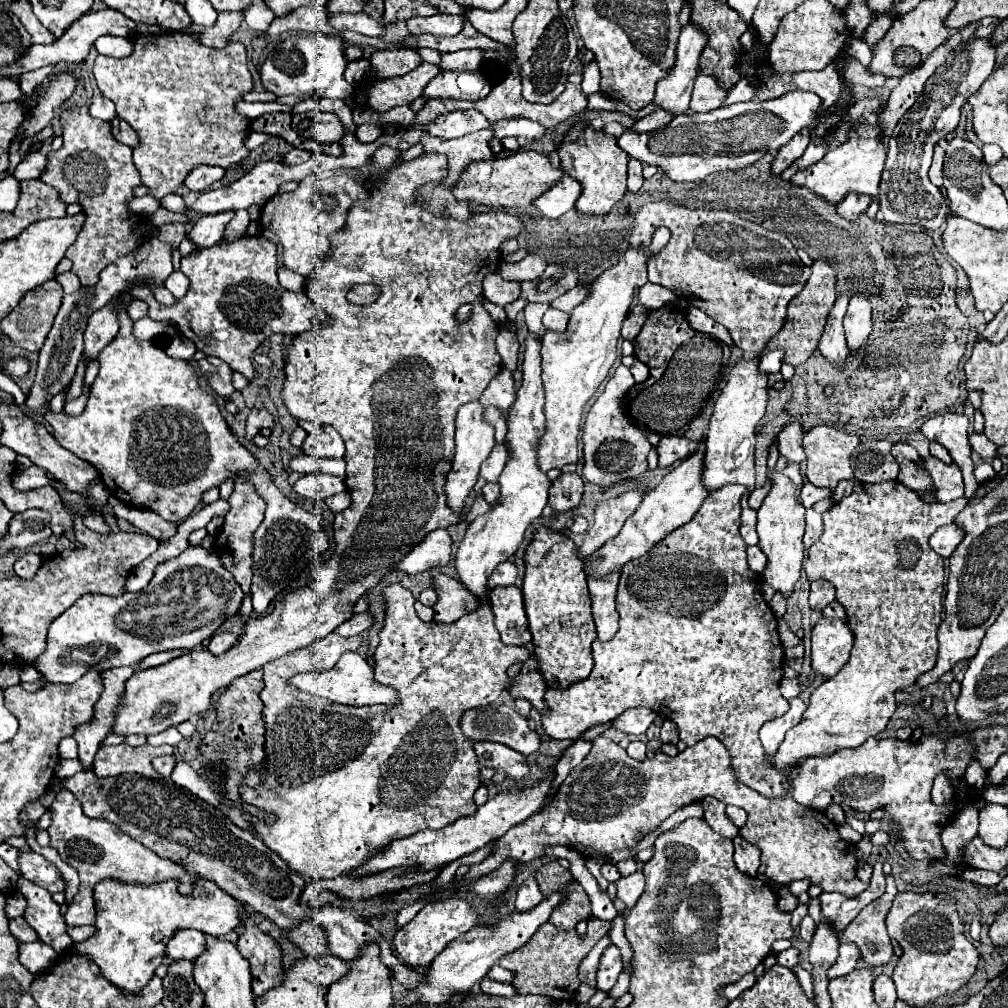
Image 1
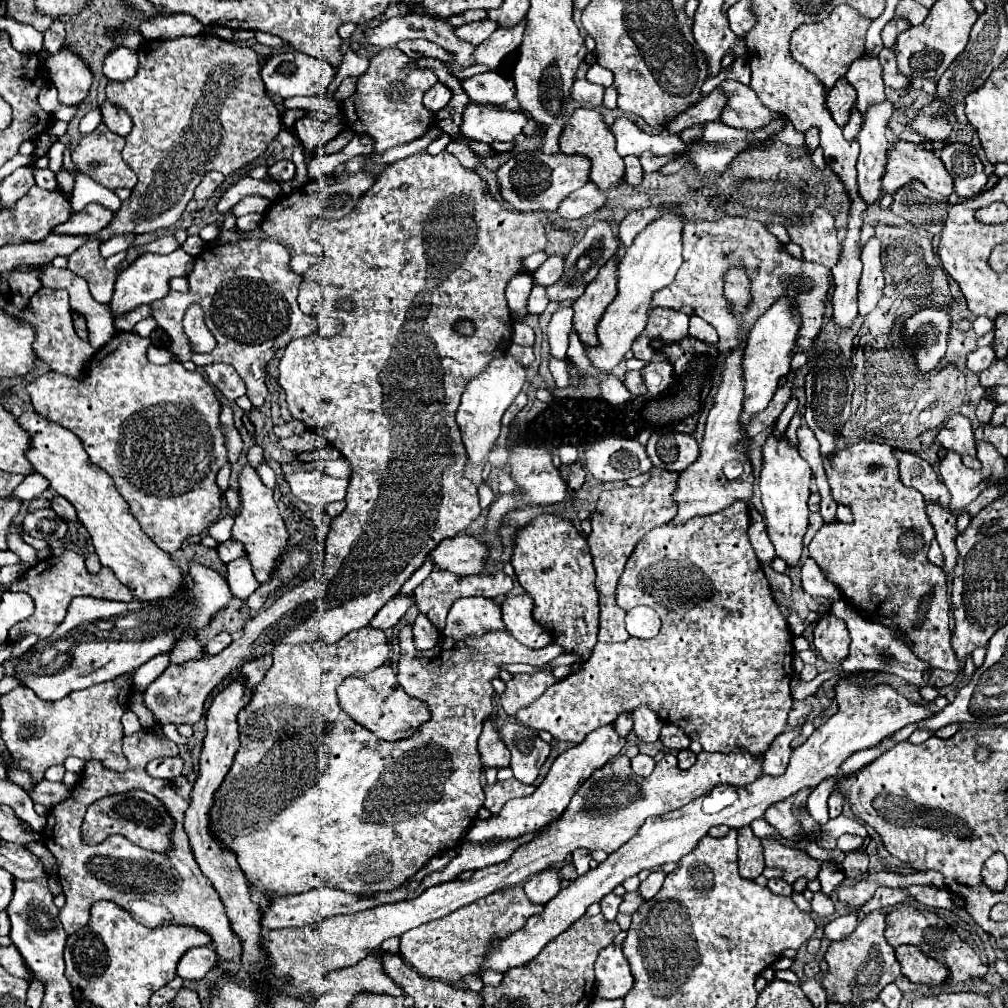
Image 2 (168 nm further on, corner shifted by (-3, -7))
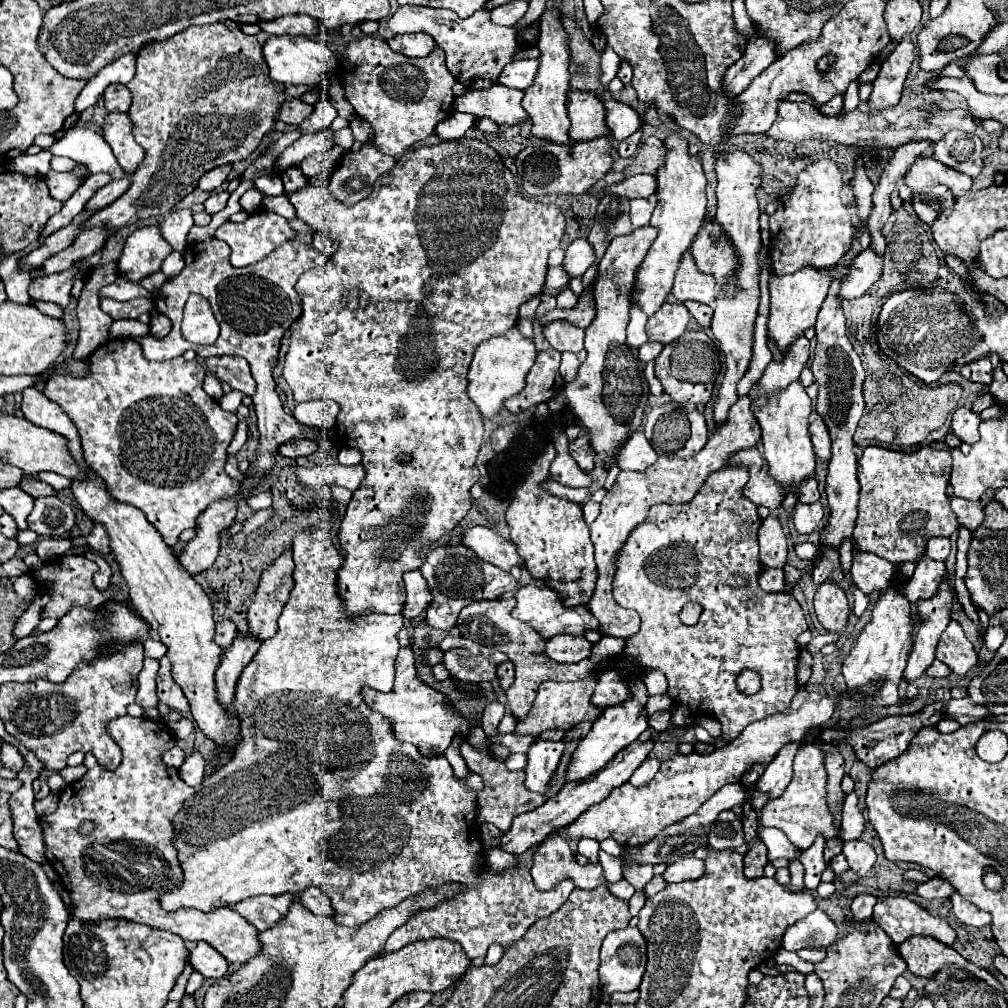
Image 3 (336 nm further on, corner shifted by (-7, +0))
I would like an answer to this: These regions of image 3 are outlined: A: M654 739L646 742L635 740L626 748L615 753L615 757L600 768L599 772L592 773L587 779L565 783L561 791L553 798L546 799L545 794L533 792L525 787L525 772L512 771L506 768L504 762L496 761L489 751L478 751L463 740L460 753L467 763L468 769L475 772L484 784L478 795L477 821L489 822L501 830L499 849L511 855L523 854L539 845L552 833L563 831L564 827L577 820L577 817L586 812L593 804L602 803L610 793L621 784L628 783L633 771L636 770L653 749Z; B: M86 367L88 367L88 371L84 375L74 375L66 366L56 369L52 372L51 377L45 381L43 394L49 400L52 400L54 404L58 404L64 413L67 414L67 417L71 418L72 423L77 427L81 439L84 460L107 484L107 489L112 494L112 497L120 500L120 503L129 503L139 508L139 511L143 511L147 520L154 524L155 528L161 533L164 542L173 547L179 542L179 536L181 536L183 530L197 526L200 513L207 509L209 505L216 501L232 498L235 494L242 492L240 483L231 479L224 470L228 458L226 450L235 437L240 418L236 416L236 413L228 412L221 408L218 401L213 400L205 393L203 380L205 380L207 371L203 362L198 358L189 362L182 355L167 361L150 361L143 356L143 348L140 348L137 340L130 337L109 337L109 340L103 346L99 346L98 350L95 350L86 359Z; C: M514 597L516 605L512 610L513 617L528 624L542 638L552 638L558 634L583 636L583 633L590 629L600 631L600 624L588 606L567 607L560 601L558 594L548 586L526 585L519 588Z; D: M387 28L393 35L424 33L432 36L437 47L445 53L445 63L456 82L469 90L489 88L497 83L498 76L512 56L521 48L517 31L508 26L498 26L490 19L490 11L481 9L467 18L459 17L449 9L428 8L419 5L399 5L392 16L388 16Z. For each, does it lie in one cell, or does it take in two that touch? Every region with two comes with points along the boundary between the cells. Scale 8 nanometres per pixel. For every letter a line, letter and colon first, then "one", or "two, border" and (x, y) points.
A: two, border (545, 798), (537, 807), (520, 813), (511, 822), (510, 826), (502, 831)
B: one
C: one
D: one

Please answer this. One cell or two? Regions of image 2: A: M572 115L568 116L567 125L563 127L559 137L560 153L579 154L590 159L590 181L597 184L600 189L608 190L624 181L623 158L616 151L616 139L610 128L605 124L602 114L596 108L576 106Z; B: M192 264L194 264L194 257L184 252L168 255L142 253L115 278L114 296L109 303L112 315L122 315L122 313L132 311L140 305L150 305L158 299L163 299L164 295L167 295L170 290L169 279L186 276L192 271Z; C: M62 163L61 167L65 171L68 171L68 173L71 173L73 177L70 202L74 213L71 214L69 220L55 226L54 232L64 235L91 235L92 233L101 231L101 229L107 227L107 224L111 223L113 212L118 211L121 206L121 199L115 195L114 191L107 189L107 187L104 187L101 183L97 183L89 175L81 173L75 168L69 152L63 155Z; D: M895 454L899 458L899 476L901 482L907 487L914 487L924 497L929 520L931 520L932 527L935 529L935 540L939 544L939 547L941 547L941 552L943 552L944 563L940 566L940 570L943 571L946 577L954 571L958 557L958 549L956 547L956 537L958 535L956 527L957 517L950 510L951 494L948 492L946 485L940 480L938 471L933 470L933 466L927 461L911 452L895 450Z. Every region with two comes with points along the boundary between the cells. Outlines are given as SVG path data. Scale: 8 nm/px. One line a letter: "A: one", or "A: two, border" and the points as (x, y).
A: one
B: one
C: two, border (74, 212), (81, 210), (91, 201), (100, 201), (112, 212)
D: two, border (926, 503), (932, 502), (935, 505), (949, 509)

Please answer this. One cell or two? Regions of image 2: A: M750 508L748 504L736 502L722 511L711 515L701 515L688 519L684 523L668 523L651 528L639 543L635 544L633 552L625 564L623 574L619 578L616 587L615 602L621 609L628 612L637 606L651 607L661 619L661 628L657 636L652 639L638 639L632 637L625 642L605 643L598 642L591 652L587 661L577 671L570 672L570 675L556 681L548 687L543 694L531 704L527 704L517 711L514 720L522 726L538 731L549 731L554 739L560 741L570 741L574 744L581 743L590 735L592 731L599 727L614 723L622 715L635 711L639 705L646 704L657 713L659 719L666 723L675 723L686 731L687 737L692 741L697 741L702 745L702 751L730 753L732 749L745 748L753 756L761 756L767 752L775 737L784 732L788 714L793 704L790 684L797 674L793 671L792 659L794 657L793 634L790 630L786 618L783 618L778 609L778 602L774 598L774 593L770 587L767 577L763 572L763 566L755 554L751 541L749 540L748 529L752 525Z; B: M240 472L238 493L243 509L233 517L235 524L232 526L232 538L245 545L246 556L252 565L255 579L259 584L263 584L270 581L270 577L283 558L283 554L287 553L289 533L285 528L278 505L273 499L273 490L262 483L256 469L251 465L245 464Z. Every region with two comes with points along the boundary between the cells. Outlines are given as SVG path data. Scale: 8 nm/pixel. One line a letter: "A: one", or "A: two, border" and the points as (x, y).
A: one
B: one

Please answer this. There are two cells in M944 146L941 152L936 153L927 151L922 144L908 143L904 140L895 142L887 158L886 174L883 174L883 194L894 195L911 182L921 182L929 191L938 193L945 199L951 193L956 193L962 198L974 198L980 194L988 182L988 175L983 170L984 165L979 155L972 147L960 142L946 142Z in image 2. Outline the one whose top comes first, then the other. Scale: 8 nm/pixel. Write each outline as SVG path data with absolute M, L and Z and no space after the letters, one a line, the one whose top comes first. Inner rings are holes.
M898 140L890 150L887 158L886 174L883 174L882 192L883 194L894 195L899 189L905 187L911 182L921 182L929 191L944 196L945 199L954 193L954 180L943 165L939 153L927 151L922 144L908 143L904 140Z
M946 142L940 159L954 180L954 193L962 198L974 198L988 182L983 163L972 147L963 143Z

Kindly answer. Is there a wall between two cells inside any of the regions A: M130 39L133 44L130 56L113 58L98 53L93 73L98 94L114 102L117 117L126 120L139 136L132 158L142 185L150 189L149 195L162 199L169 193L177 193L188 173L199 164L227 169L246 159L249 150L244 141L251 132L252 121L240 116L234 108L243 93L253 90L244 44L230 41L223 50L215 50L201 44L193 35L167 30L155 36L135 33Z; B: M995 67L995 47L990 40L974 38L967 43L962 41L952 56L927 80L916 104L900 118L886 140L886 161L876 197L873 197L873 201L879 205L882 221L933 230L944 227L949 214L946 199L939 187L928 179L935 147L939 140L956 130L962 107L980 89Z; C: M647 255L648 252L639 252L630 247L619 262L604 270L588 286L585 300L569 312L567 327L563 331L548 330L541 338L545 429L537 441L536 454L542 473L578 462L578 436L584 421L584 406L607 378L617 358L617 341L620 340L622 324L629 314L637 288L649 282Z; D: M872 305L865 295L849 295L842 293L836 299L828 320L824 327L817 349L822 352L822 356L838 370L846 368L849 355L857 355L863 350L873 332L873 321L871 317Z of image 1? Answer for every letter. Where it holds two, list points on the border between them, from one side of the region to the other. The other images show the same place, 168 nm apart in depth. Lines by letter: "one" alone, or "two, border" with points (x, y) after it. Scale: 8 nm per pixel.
A: one
B: one
C: one
D: two, border (851, 295), (842, 318), (844, 337), (850, 353)

